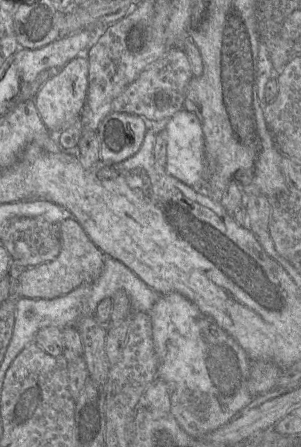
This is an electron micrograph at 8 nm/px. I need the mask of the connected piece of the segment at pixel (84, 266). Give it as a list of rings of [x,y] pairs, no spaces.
[[[75,218],[59,224],[61,250],[50,262],[25,268],[18,280],[20,297],[54,299],[63,296],[83,284],[95,282],[102,273],[106,255],[90,240]]]

